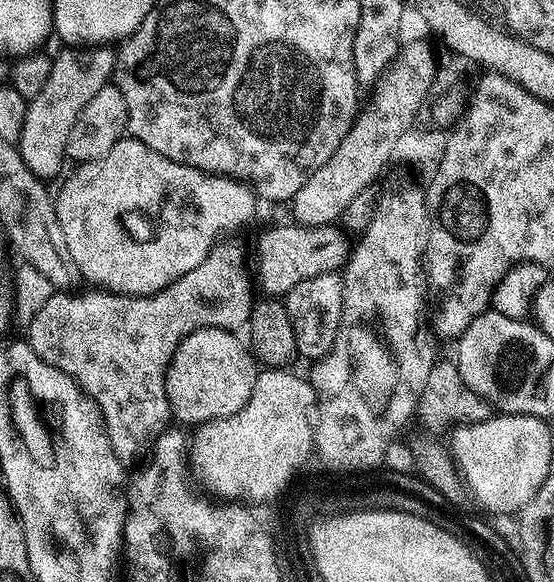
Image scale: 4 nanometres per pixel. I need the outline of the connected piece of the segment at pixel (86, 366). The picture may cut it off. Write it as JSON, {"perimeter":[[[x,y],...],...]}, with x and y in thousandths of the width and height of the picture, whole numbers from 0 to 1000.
{"perimeter":[[[413,407],[404,414],[394,414],[381,428],[381,435],[374,435],[374,442],[363,454],[352,462],[345,462],[345,469],[330,469],[330,476],[323,476],[323,483],[301,490],[291,500],[282,500],[278,507],[211,507],[204,500],[188,497],[146,497],[137,503],[96,505],[78,524],[78,531],[70,531],[70,538],[63,538],[60,550],[49,557],[49,569],[52,569],[49,588],[56,601],[70,607],[70,613],[79,624],[99,627],[99,634],[126,644],[146,663],[148,672],[168,684],[170,696],[182,704],[182,713],[190,720],[193,751],[200,758],[200,771],[208,771],[208,785],[215,785],[220,796],[233,799],[238,797],[238,789],[251,787],[249,790],[253,790],[274,770],[276,759],[307,732],[309,708],[301,689],[301,675],[298,674],[298,636],[305,632],[305,622],[316,607],[316,600],[323,600],[327,588],[345,570],[357,569],[363,562],[401,562],[404,569],[433,570],[433,562],[437,567],[448,557],[457,536],[460,519],[457,500],[460,503],[458,481],[451,476],[451,471],[448,476],[442,469],[442,431],[421,412],[421,407]]]}

